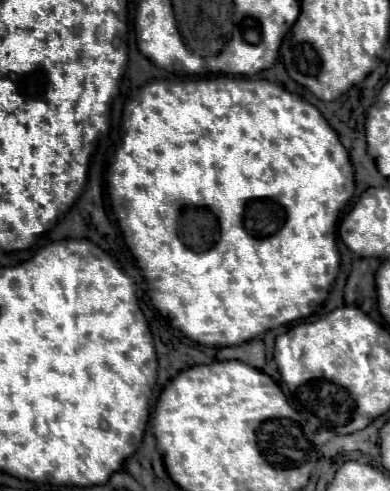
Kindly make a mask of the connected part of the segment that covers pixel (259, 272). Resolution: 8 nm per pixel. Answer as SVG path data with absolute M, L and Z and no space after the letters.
M220 74L211 78L152 80L139 90L137 98L127 102L122 127L127 128L120 128L121 136L117 136L115 156L109 166L109 200L125 242L149 284L151 304L169 320L171 327L199 345L233 346L253 340L271 328L309 318L322 308L339 268L338 237L335 237L339 216L351 200L355 184L345 146L313 104L266 79Z

